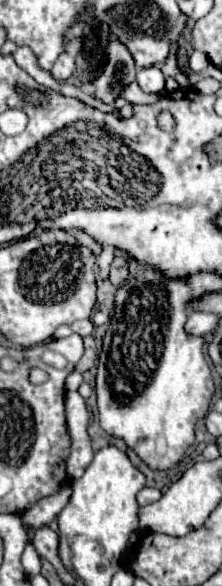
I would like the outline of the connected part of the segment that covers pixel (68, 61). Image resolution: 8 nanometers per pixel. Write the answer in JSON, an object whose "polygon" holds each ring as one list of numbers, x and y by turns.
{"polygon":[[63,52,63,54,57,58,57,62,55,62,55,66,53,66,51,74,53,74,53,78,55,78,55,80,65,82,65,80,73,74,73,70,75,70,75,58,73,58,73,56,69,56,67,52]]}

